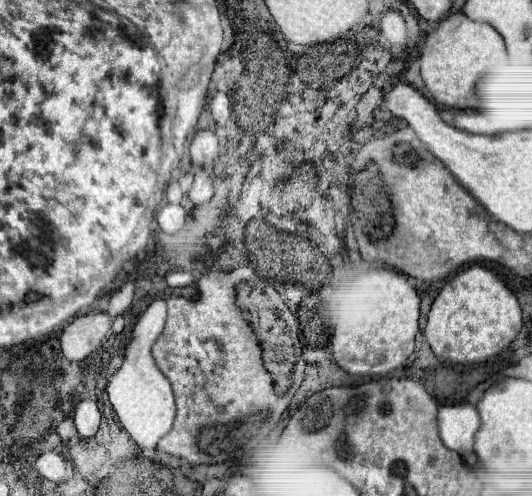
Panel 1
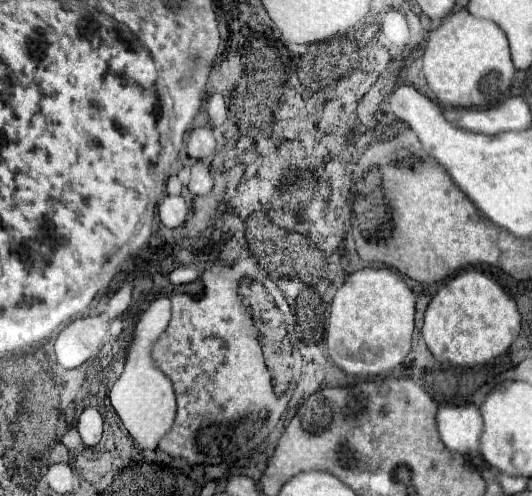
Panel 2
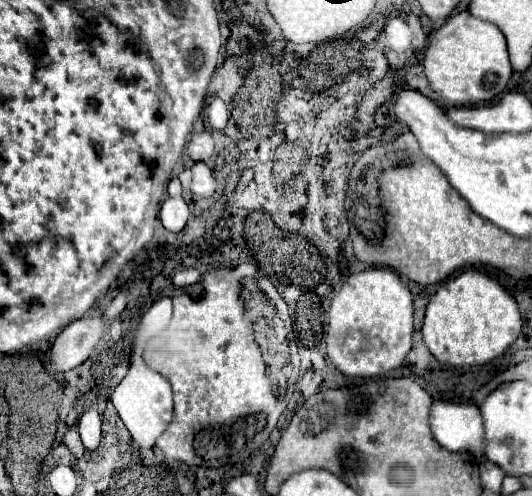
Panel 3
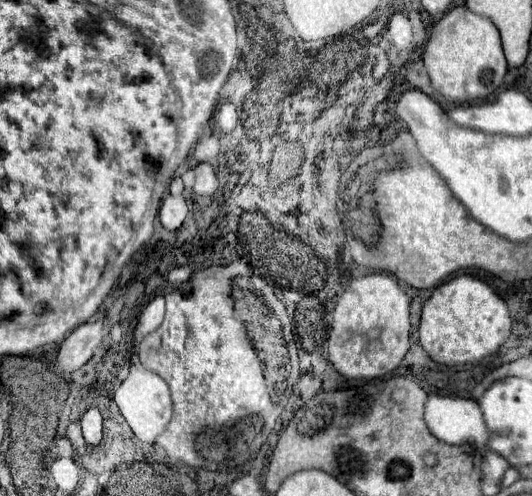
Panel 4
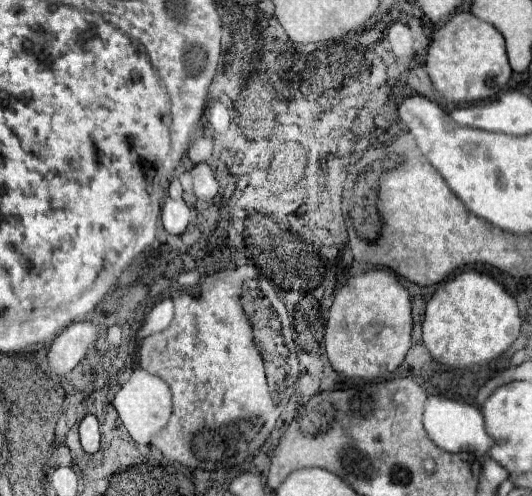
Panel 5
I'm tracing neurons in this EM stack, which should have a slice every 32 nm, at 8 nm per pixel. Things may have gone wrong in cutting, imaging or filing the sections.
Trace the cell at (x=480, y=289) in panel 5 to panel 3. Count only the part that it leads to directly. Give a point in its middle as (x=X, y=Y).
(x=472, y=320)

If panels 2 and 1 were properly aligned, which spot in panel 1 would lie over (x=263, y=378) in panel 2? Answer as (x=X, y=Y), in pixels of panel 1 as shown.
(x=263, y=381)

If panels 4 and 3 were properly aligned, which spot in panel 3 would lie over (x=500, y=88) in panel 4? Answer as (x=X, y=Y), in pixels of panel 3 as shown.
(x=503, y=91)

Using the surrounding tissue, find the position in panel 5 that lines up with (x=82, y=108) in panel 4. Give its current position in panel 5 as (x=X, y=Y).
(x=81, y=115)

